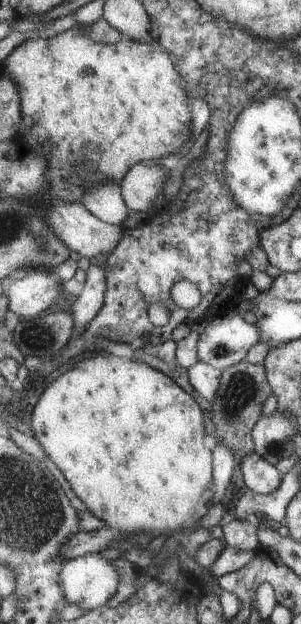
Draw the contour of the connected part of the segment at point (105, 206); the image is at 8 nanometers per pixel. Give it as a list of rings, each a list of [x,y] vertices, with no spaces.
[[[120,183],[95,185],[83,196],[83,204],[100,220],[111,225],[126,226],[130,214]]]

